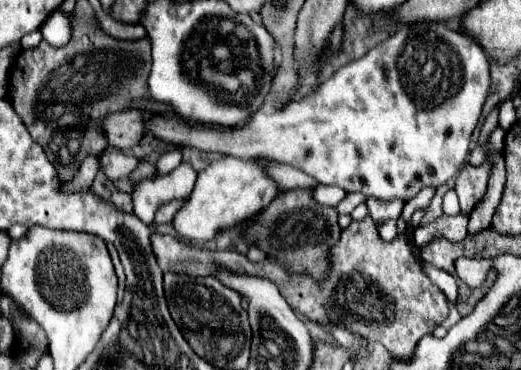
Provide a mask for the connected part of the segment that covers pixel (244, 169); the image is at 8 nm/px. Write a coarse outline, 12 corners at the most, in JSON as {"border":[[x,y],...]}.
{"border":[[221,156],[173,218],[213,240],[265,210],[279,188],[253,160]]}

